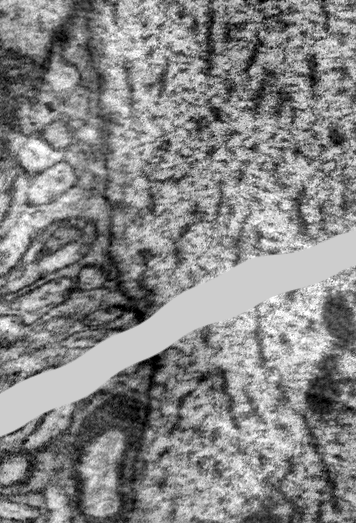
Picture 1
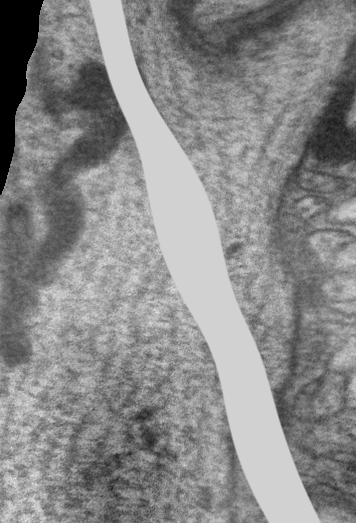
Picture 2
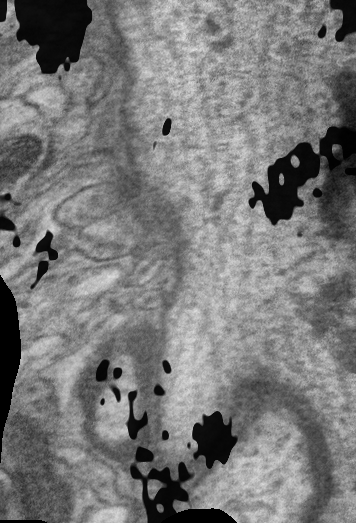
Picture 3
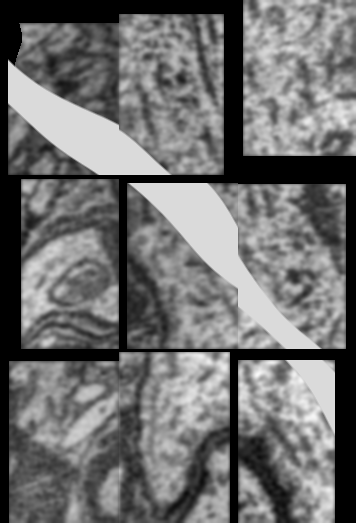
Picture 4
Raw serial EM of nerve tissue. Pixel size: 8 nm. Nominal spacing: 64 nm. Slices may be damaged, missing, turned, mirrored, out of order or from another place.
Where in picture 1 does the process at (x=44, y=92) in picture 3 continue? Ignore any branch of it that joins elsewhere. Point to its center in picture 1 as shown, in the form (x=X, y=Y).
(x=35, y=154)

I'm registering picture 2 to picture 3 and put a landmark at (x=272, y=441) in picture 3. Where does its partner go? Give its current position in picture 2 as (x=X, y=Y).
(x=218, y=13)

